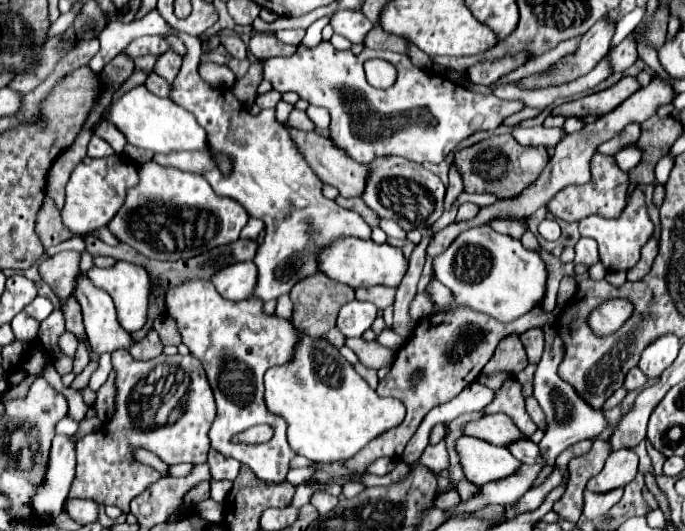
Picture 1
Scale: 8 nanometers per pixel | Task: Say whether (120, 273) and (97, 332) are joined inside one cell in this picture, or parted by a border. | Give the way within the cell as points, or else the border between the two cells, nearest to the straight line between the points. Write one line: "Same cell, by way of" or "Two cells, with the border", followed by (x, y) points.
Two cells, with the border (85, 274), (97, 288), (103, 289), (110, 295), (116, 306), (120, 325), (132, 334)

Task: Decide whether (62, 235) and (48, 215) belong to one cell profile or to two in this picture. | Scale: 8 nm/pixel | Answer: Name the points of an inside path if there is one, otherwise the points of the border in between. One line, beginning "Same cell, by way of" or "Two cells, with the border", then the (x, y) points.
Same cell, by way of (56, 225)

